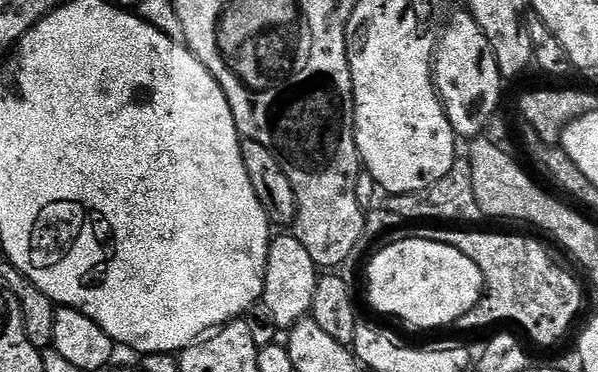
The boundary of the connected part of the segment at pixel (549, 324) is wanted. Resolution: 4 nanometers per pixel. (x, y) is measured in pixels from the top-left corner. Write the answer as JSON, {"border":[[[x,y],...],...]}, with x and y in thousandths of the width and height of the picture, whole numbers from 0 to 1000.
{"border":[[[712,608],[702,624],[704,642],[727,645],[737,656],[769,672],[769,683],[783,683],[796,715],[803,715],[809,755],[809,793],[798,823],[786,839],[778,839],[764,879],[779,892],[793,892],[798,882],[819,882],[831,860],[855,860],[868,871],[900,925],[926,925],[953,882],[953,868],[967,849],[973,828],[973,774],[938,720],[893,645],[880,634],[851,634],[846,624],[771,624],[766,608]]]}

